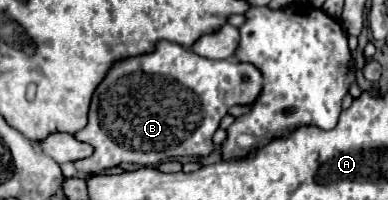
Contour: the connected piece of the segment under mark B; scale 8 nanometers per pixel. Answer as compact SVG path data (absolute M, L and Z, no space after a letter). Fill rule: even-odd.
M159 40L153 52L117 60L95 88L89 122L75 134L95 148L87 160L77 160L79 172L97 172L119 164L155 166L167 158L209 156L211 136L235 104L251 102L261 88L261 76L251 64L209 60L181 44Z

